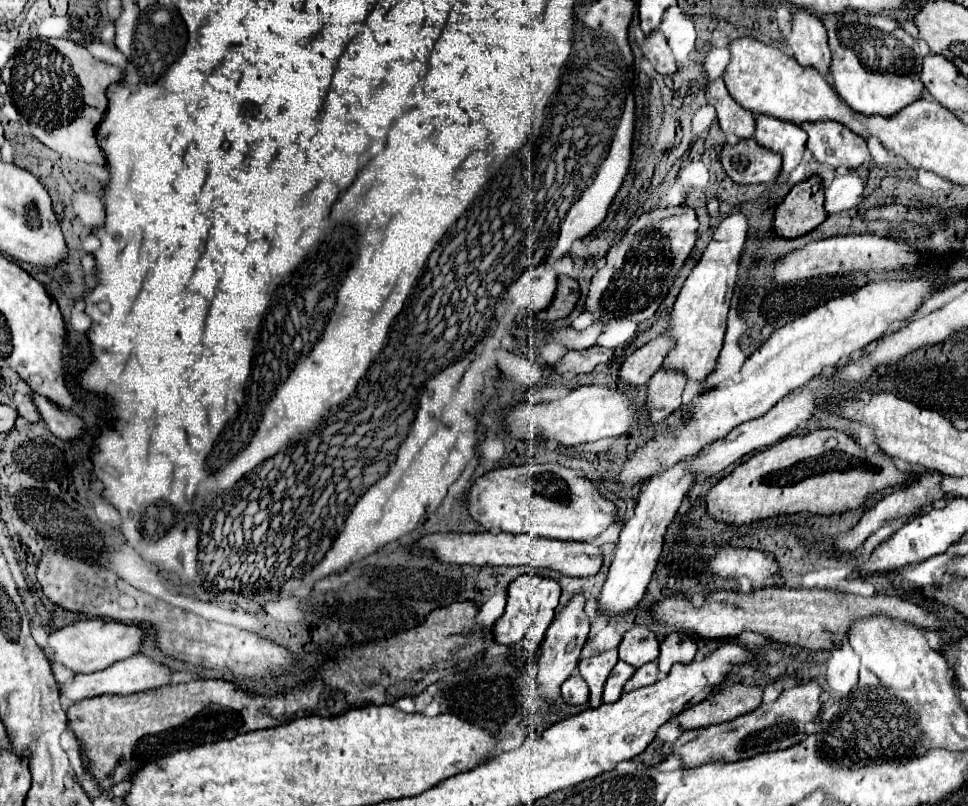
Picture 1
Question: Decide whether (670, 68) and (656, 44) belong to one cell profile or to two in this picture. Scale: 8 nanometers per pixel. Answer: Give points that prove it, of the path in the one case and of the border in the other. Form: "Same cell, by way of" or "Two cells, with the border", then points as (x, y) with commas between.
Same cell, by way of (666, 54)

